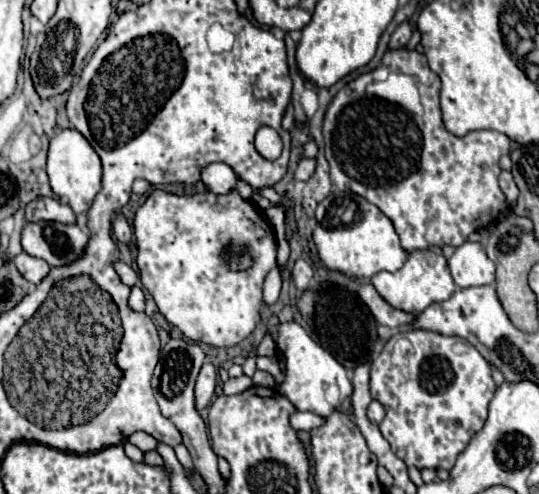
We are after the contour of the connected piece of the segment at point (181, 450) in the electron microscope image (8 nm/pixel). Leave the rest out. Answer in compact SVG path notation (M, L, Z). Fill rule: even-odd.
M183 444L175 447L175 453L179 462L182 464L185 470L195 472L192 457L190 456L188 449Z

